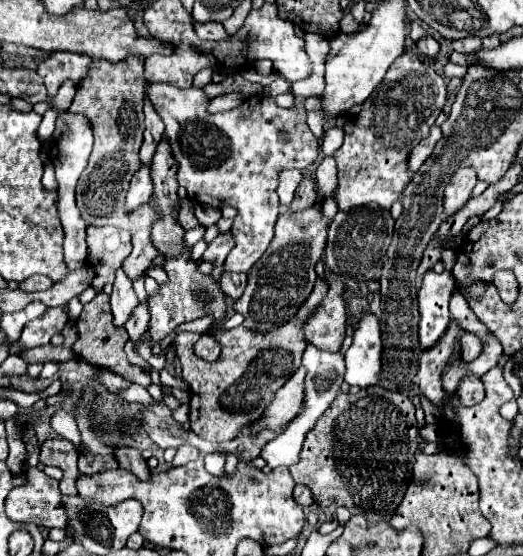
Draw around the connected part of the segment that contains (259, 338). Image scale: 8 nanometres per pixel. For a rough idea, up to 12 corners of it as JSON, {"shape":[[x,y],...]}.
{"shape":[[317,279],[297,315],[269,333],[174,340],[191,393],[191,431],[218,443],[261,417],[299,369],[305,319],[327,295]]}

